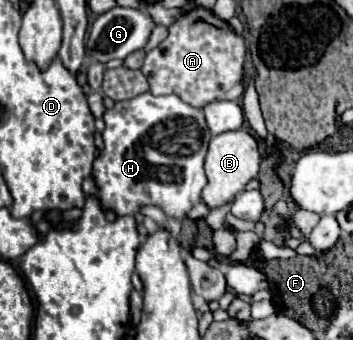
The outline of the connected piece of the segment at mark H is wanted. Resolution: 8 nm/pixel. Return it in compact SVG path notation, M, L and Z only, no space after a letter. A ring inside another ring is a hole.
M143 93L129 101L115 103L113 109L107 109L103 115L105 131L103 131L103 153L95 159L93 177L99 187L99 199L103 207L115 209L117 217L135 215L143 205L159 205L167 215L183 219L185 213L201 201L201 189L207 183L203 171L203 159L209 145L209 129L201 109L195 109L181 101L175 95L151 95Z

